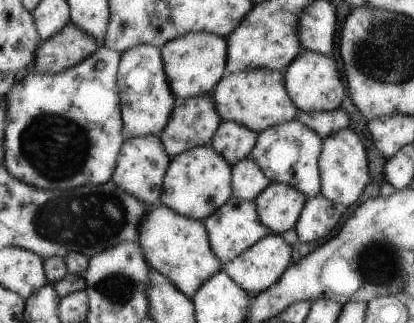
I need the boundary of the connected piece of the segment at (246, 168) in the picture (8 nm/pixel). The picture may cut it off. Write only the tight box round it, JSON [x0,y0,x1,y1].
[230,157,270,201]

